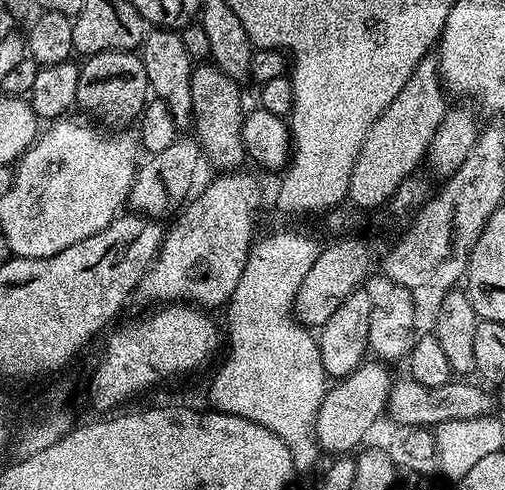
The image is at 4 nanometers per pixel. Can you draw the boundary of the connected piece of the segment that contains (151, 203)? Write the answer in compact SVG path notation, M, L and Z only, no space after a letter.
M194 137L176 138L172 145L168 145L168 149L164 149L164 153L150 155L147 163L145 160L134 174L128 200L129 210L145 213L159 221L165 220L165 215L173 216L191 198L195 190L194 174L198 171L198 159L200 161L200 146Z

